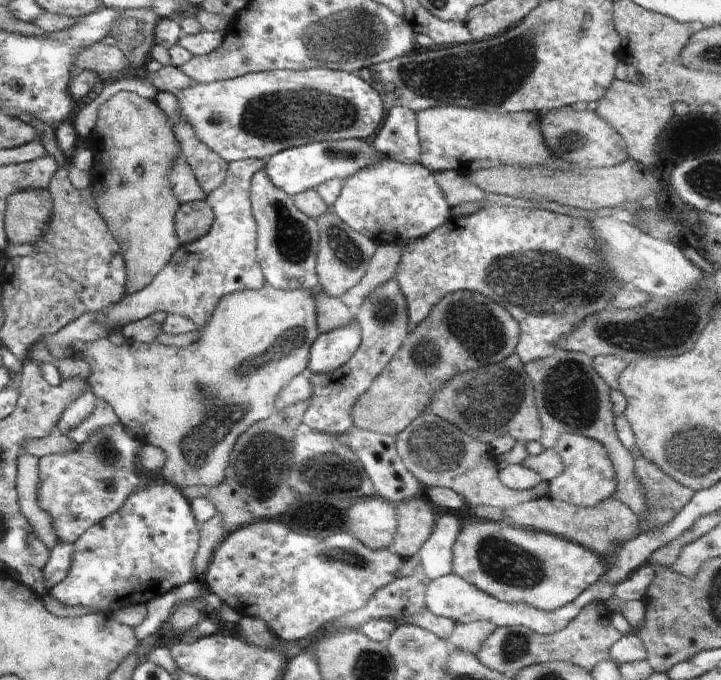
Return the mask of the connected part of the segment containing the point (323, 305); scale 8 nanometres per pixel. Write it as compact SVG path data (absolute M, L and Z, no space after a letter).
M324 293L313 296L317 310L317 329L327 333L346 326L355 316L350 309L338 298Z

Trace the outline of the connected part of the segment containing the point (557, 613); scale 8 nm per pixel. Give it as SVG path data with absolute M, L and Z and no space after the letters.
M453 572L431 580L425 592L427 610L432 614L449 618L455 623L471 623L474 621L486 621L494 623L497 627L523 626L541 635L551 635L562 630L571 620L574 620L582 609L592 601L607 602L614 595L614 585L596 581L592 583L582 594L572 602L557 608L556 610L543 611L526 603L509 603L492 598L488 593L476 588L467 580L460 578Z

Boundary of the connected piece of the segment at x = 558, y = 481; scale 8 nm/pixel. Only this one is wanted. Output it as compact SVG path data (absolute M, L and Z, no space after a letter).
M562 433L552 449L564 463L564 470L549 482L552 498L590 508L613 498L617 489L615 470L605 447L598 441L576 433Z

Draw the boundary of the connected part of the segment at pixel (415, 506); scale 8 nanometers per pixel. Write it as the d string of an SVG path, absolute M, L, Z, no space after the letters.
M417 498L395 505L397 529L389 549L406 559L419 550L434 528L435 515L425 498Z

